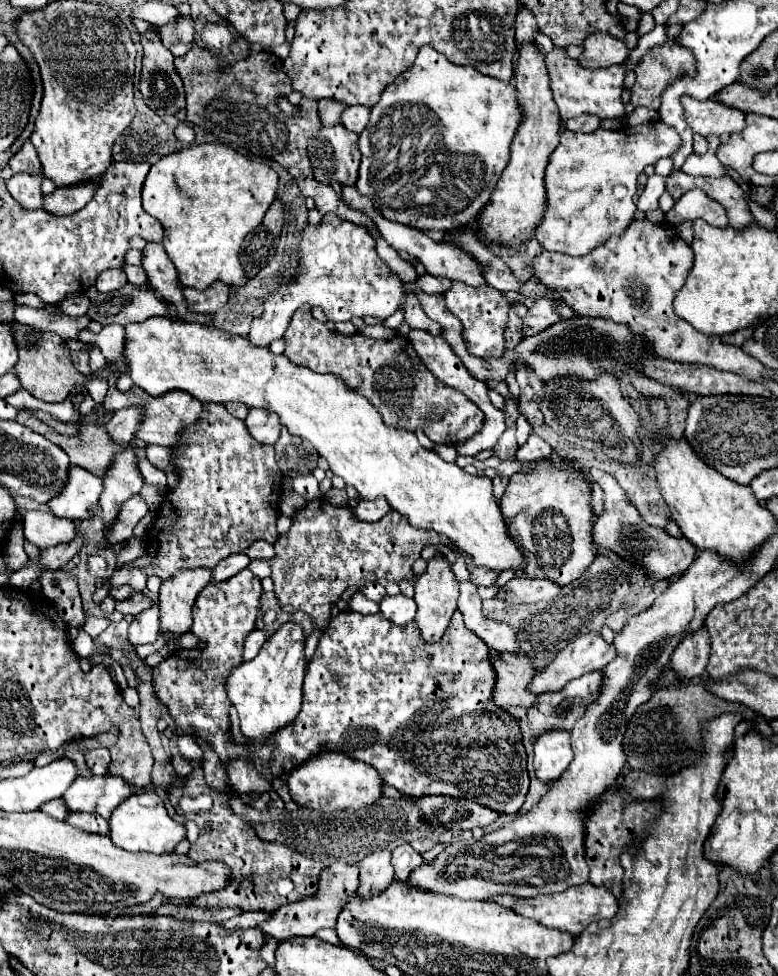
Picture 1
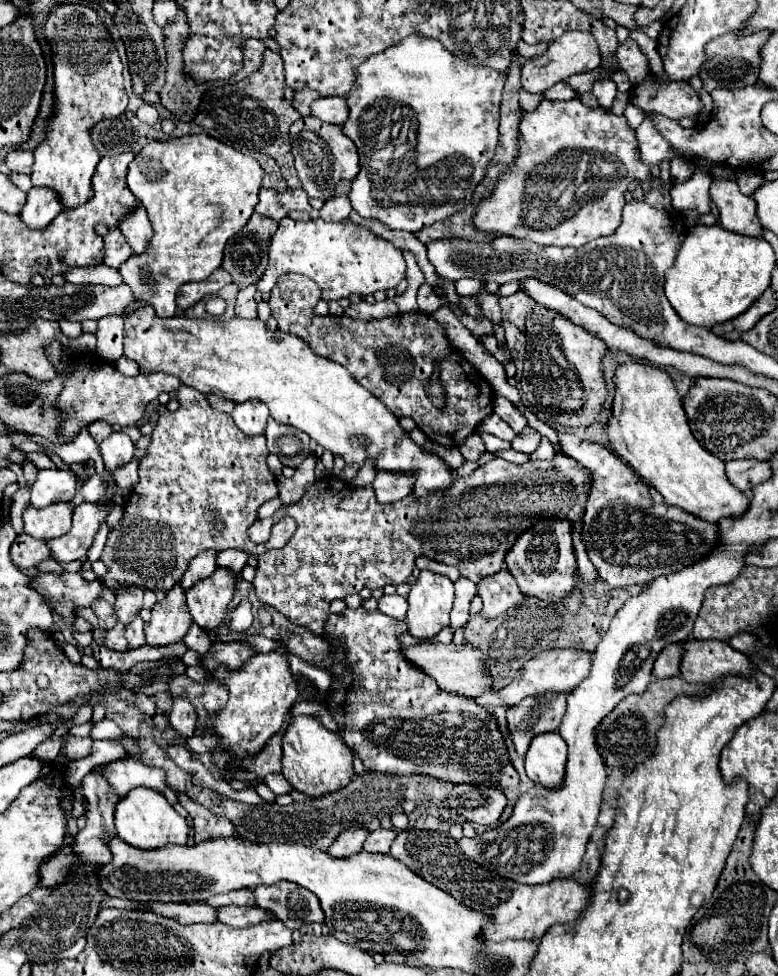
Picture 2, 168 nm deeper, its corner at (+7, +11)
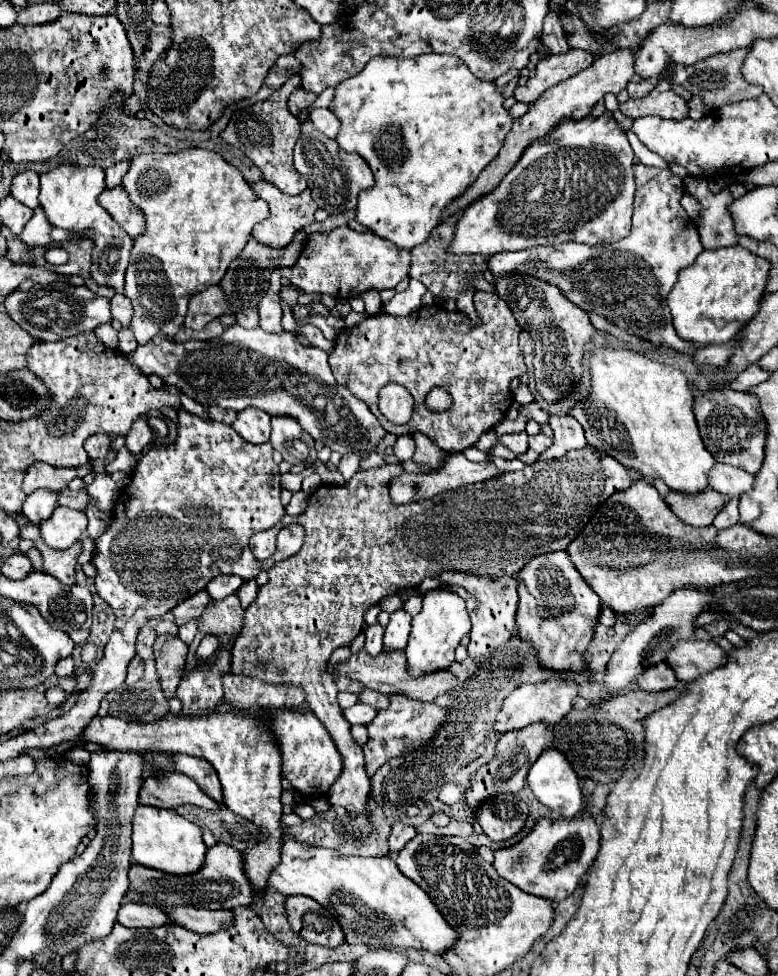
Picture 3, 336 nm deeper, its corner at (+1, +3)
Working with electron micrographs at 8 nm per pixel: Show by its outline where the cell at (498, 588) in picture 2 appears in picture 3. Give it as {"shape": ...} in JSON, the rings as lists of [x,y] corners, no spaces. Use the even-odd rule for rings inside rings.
{"shape":[[[443,572],[441,580],[447,584],[457,584],[463,586],[471,596],[477,598],[477,608],[469,614],[471,616],[471,640],[467,644],[467,654],[471,658],[485,656],[493,652],[495,648],[503,646],[513,632],[517,630],[515,626],[515,612],[517,612],[517,580],[513,576],[473,576],[473,574],[463,574],[463,572]]]}

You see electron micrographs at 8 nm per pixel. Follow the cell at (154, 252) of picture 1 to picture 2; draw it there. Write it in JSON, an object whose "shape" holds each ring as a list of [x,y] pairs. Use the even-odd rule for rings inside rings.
{"shape":[[[139,206],[137,210],[133,210],[127,218],[123,218],[119,222],[119,230],[127,238],[127,244],[131,246],[131,250],[135,254],[147,250],[147,244],[151,242],[153,228],[151,228],[151,222],[149,222],[147,212],[145,212],[143,206]]]}

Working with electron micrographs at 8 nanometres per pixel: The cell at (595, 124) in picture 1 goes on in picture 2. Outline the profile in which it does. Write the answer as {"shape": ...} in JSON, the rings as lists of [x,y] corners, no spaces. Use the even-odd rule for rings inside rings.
{"shape":[[[564,81],[558,82],[550,89],[543,92],[545,99],[549,100],[570,100],[575,97],[575,92]]]}

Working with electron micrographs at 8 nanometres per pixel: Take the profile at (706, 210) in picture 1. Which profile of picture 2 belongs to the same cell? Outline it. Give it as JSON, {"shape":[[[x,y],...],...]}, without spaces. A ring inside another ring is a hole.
{"shape":[[[695,170],[695,174],[683,182],[673,184],[671,188],[671,204],[675,210],[697,210],[699,214],[711,212],[709,198],[709,174],[707,170]]]}

